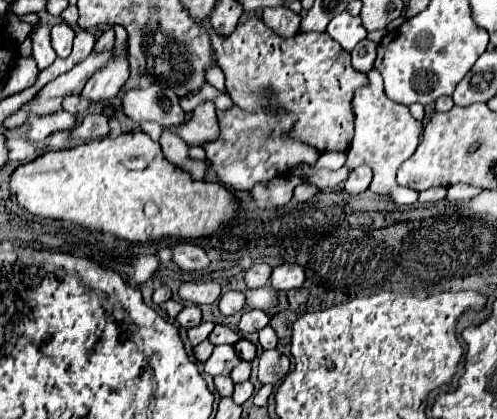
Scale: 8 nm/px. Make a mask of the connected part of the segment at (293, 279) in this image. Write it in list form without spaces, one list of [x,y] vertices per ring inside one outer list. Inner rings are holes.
[[[298,264],[276,266],[270,276],[270,282],[272,282],[272,288],[276,288],[276,290],[300,288],[304,284],[304,270]]]

